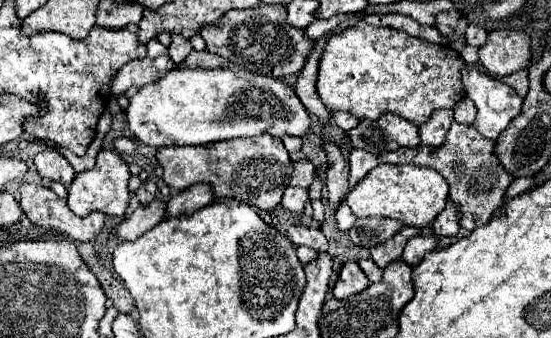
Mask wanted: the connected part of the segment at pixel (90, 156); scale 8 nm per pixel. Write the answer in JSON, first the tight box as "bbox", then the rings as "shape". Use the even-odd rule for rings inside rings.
{"bbox":[55,137,102,174],"shape":[[[95,137],[93,142],[90,144],[87,152],[83,156],[77,156],[70,150],[63,148],[62,146],[57,145],[55,150],[62,154],[69,163],[73,166],[74,171],[78,174],[87,169],[91,169],[95,165],[96,156],[99,153],[99,150],[102,149],[102,141],[98,137]]]}

